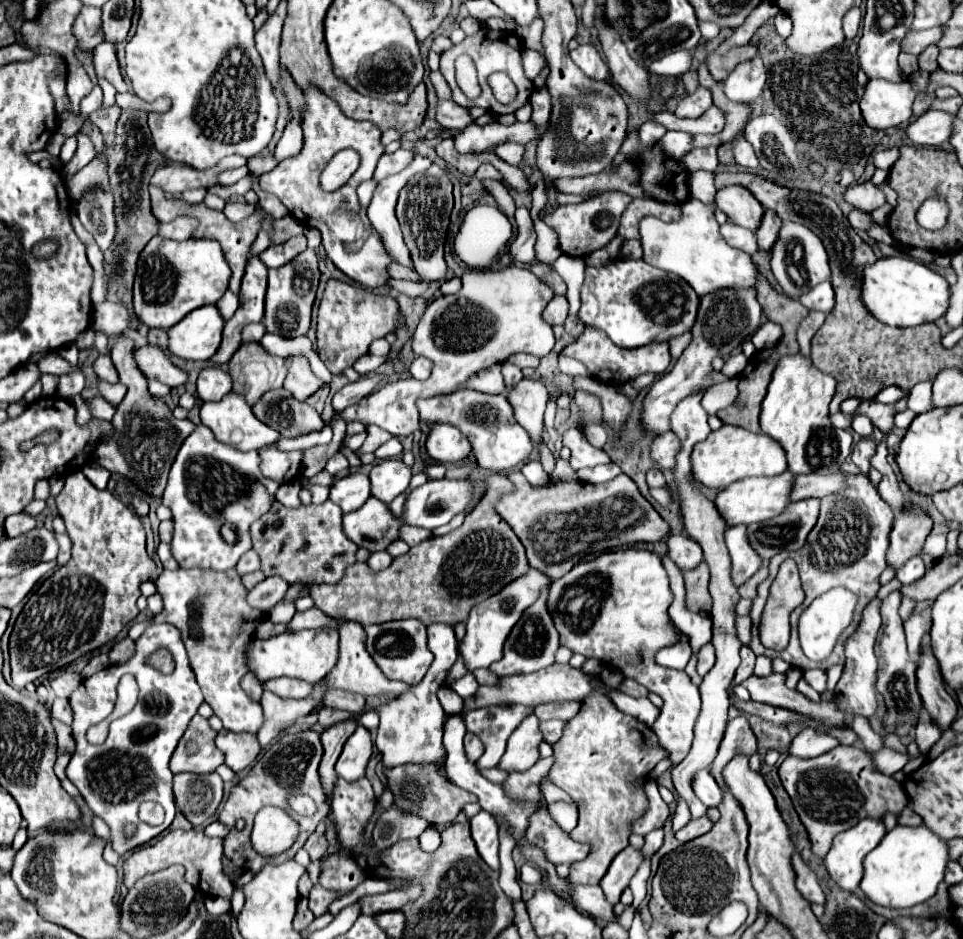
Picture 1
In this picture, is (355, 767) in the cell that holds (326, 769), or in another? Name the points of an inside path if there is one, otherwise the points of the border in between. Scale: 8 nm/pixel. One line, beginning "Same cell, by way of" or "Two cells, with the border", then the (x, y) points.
Two cells, with the border (338, 778), (335, 765), (343, 752), (347, 739), (355, 732), (358, 722)

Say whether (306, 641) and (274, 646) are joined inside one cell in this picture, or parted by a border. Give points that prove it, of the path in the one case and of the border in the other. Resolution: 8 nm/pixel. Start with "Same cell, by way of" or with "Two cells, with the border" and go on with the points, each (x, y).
Same cell, by way of (278, 650)

